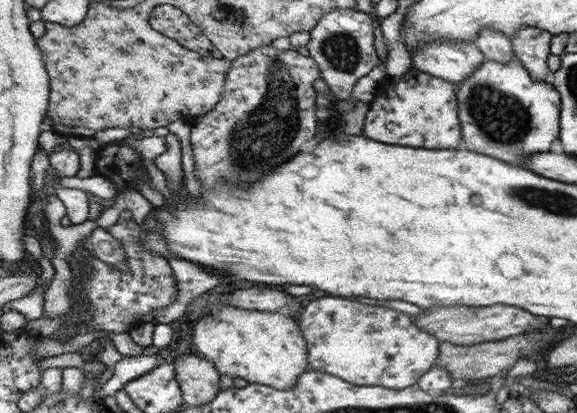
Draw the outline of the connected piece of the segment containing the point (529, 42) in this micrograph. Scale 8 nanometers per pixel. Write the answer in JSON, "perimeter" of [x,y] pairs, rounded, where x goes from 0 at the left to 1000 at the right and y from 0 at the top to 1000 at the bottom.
{"perimeter":[[[905,63],[886,90],[893,138],[915,165],[927,194],[943,194],[950,184],[946,143],[953,133],[953,94],[957,82],[945,70],[925,63]]]}

